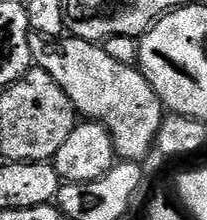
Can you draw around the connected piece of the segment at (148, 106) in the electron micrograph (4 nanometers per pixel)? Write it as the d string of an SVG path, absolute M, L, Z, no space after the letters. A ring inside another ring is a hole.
M63 37L58 41L43 41L40 44L37 47L37 66L45 69L45 73L49 73L49 77L53 77L61 89L65 89L65 97L69 97L84 120L99 123L111 134L115 154L120 160L143 161L147 154L152 154L155 138L165 118L165 108L138 66L121 65L121 61L113 61L113 57L105 53L102 45L84 39Z

